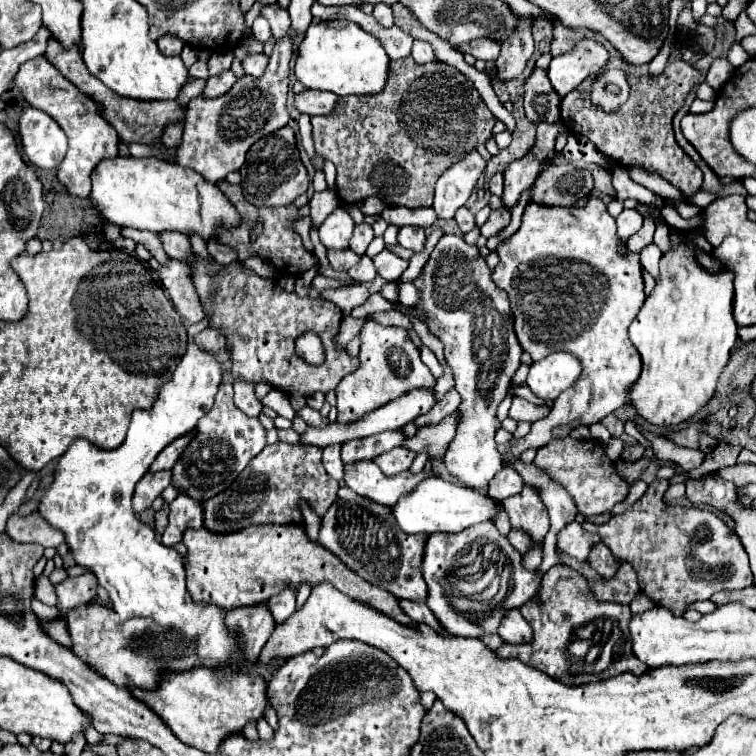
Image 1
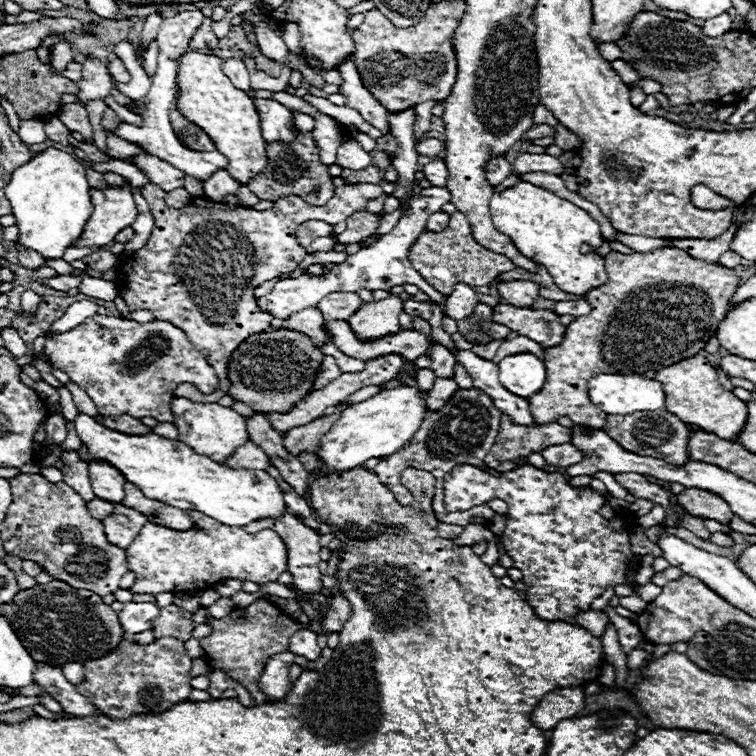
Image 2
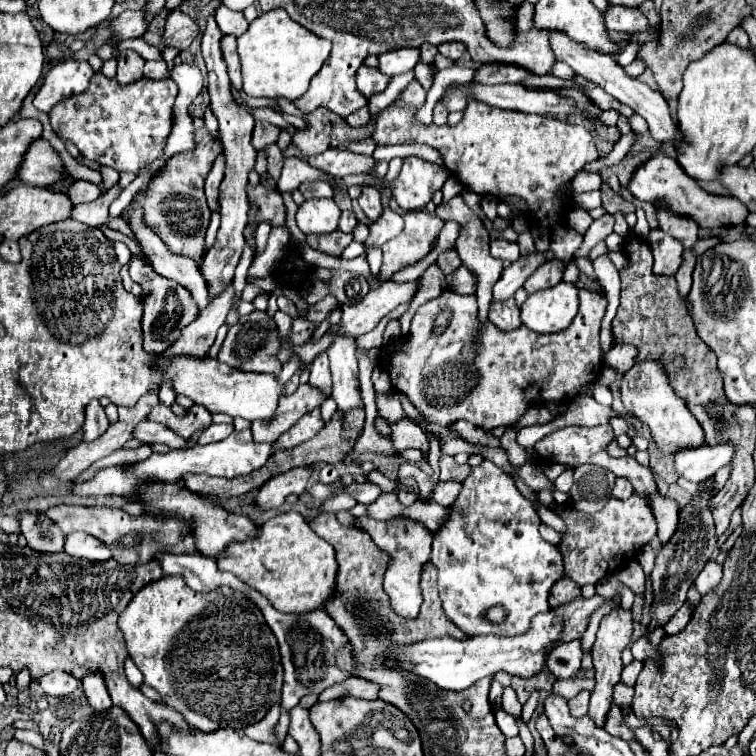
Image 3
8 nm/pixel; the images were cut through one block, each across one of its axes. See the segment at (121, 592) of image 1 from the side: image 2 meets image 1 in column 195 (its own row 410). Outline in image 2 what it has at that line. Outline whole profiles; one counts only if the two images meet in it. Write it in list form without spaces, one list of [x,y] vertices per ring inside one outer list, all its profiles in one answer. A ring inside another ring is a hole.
[[[596,374],[588,382],[590,402],[606,414],[632,414],[664,408],[662,384],[638,374]],[[398,386],[392,390],[382,390],[374,398],[360,404],[348,406],[330,432],[320,440],[318,456],[322,464],[328,472],[342,472],[364,464],[370,458],[384,458],[398,452],[398,448],[402,448],[402,444],[418,432],[428,410],[426,400],[428,390],[418,386]]]

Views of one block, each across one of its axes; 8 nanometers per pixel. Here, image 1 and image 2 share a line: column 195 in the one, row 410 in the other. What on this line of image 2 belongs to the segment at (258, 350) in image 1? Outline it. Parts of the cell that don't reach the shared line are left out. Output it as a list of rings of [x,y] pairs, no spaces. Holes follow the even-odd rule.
[[[272,330],[248,336],[230,356],[228,394],[256,412],[286,412],[310,392],[314,370],[322,364],[322,350],[310,338],[292,330]]]

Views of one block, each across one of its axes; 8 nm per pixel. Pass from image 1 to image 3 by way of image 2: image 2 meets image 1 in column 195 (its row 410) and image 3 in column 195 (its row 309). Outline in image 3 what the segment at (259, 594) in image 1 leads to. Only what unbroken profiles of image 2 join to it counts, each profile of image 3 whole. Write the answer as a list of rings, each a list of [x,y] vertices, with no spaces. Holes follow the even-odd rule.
[[[164,576],[144,586],[132,598],[130,606],[126,606],[118,618],[118,628],[124,634],[130,658],[144,674],[144,684],[154,686],[164,704],[178,710],[194,730],[242,730],[248,724],[260,722],[266,712],[280,702],[284,670],[276,636],[268,628],[262,612],[236,590],[218,588],[200,594],[190,590],[180,576]]]

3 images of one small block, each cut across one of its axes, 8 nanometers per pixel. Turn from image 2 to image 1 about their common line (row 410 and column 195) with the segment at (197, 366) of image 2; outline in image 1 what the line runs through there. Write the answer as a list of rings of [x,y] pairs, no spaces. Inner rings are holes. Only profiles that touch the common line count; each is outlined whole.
[[[286,36],[276,42],[270,64],[262,78],[240,78],[228,94],[214,100],[206,100],[202,96],[190,100],[184,122],[184,142],[178,148],[176,162],[196,170],[200,176],[204,176],[204,180],[214,182],[224,180],[226,174],[238,170],[246,160],[248,148],[256,140],[286,126],[290,120],[286,112],[286,94],[292,56],[292,40]]]

